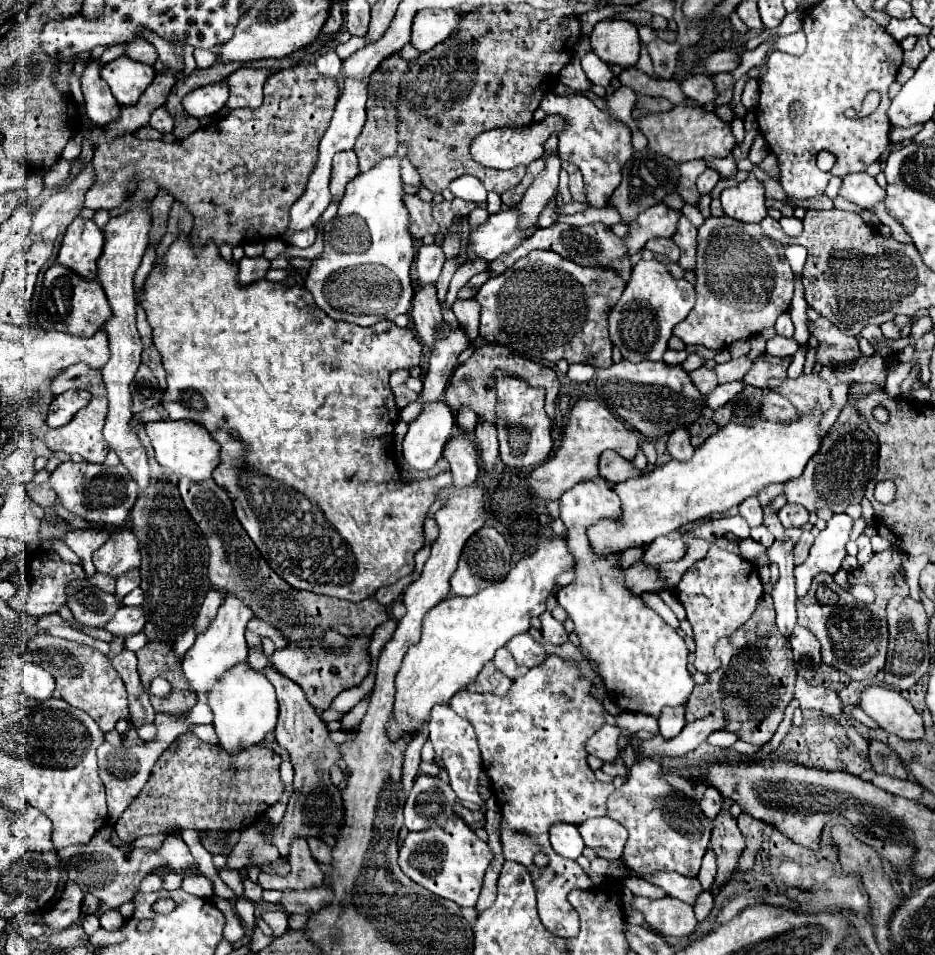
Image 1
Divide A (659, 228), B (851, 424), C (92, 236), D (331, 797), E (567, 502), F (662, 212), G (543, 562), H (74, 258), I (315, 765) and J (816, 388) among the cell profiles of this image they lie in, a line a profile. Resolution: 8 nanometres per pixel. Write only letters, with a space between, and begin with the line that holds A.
A F
B
C H
D I
E
G
J

